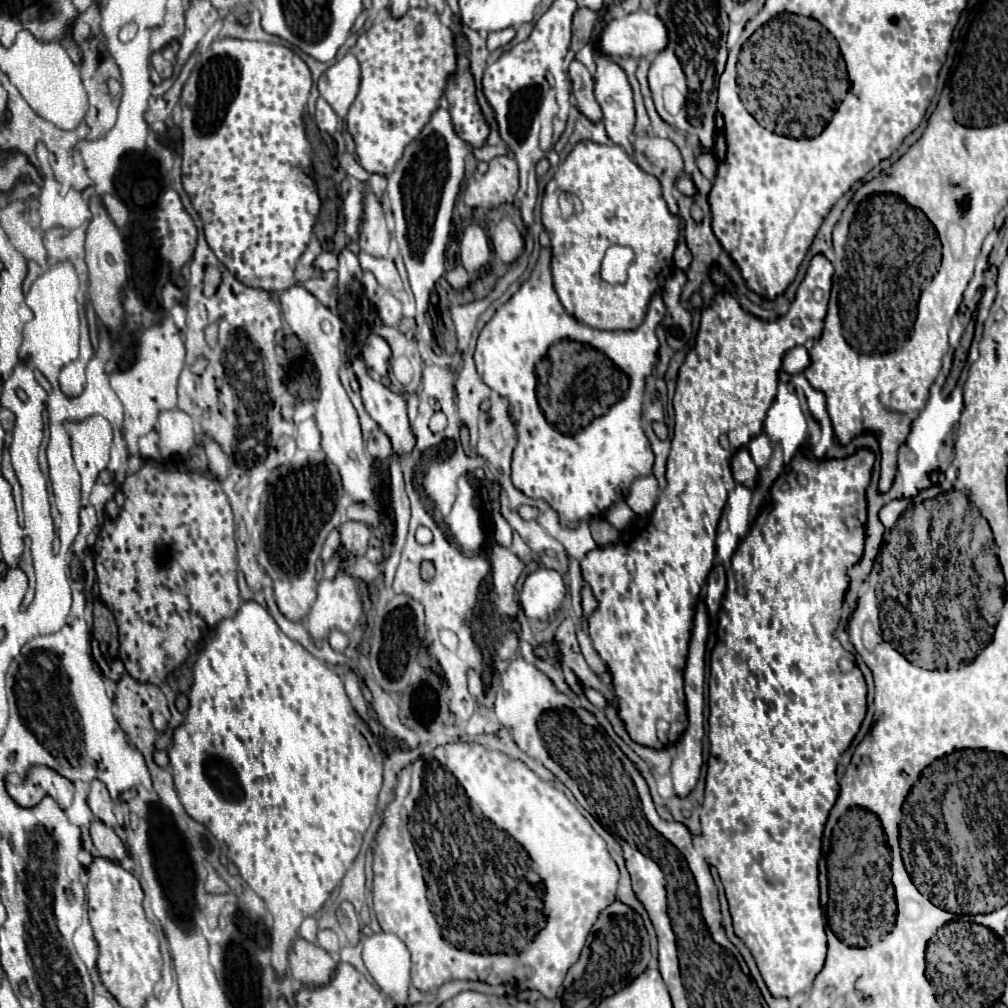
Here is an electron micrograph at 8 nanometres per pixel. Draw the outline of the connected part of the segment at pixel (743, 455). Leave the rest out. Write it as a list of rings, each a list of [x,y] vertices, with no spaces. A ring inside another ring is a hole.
[[[740,449],[734,457],[732,457],[732,475],[736,479],[736,483],[754,489],[758,483],[758,467],[754,465],[752,457],[748,455],[746,449]]]

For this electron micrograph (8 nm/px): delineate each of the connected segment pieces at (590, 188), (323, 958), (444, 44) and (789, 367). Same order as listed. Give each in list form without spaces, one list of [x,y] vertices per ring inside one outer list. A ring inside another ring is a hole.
[[[580,141],[544,189],[542,223],[550,233],[554,289],[566,313],[594,329],[638,329],[646,317],[650,297],[675,270],[672,255],[684,229],[684,219],[668,211],[660,181],[642,171],[618,145]],[[562,193],[576,195],[582,203],[582,211],[564,219],[560,209]],[[612,243],[630,245],[636,253],[624,285],[610,285],[598,275],[598,263]]]
[[[296,939],[288,953],[290,973],[304,987],[322,987],[328,985],[334,977],[336,963],[332,957],[318,945],[304,939]]]
[[[416,7],[402,17],[388,15],[374,23],[358,35],[354,53],[362,67],[362,81],[346,115],[348,133],[356,143],[360,165],[368,173],[390,175],[402,159],[404,147],[418,137],[422,125],[440,107],[446,81],[458,71],[454,33],[440,21],[438,13]]]
[[[794,347],[790,349],[784,359],[782,359],[782,369],[786,373],[802,373],[806,367],[810,365],[810,355],[806,351],[806,347]]]

